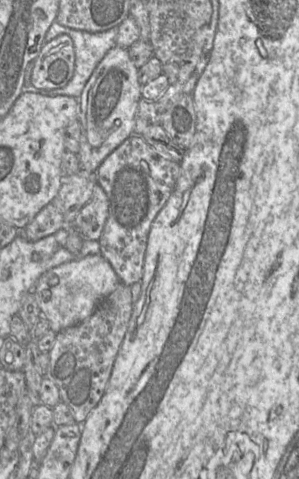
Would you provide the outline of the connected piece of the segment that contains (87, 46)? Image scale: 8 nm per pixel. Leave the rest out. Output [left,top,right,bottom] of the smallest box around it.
[26,20,118,98]

